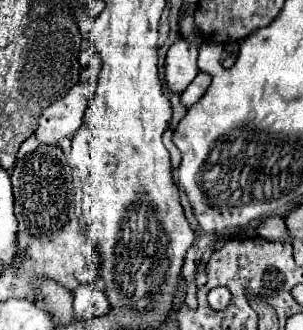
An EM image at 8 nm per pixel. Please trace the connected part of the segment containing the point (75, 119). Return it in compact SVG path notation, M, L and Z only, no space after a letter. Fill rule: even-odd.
M92 77L86 83L74 85L68 95L56 103L52 103L40 115L38 129L34 131L40 145L58 145L66 137L74 137L80 129L86 107L92 101L98 79Z

